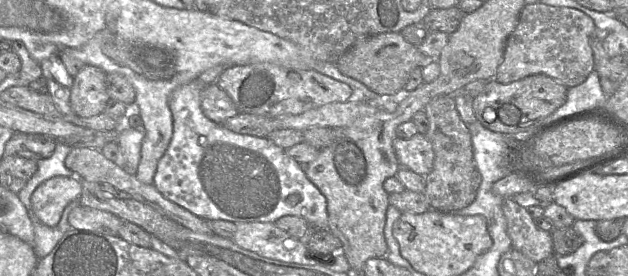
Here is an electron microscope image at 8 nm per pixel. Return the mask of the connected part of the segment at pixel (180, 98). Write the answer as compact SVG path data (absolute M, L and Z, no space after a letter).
M197 78L176 88L169 97L168 104L172 115L173 131L168 148L159 160L154 174L153 185L156 189L169 201L206 220L224 220L234 223L274 223L283 216L292 215L302 217L310 226L314 226L317 229L328 229L327 200L319 189L308 179L302 165L291 158L286 150L275 145L265 137L238 134L207 118L201 109L201 94L206 85L208 84L204 84Z

